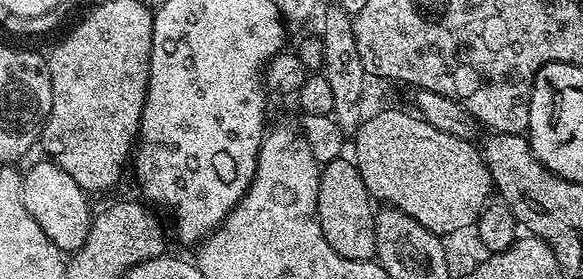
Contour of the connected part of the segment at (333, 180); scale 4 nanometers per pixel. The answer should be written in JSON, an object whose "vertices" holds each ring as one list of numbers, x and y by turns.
{"vertices":[[340,157,322,164,317,185,317,217,325,241,346,259,375,259,375,212,361,173,350,158]]}

